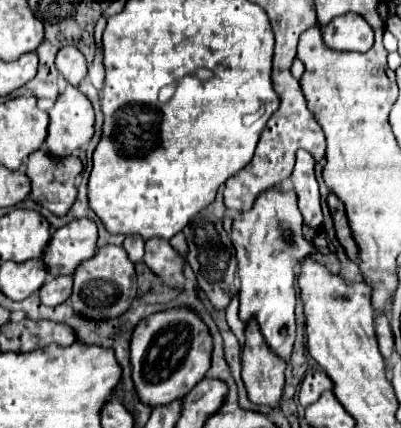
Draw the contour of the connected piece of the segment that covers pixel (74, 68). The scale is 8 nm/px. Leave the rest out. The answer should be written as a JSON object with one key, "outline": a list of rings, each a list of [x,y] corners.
{"outline":[[[62,47],[56,55],[56,69],[70,85],[78,87],[86,77],[86,57],[76,47]]]}

